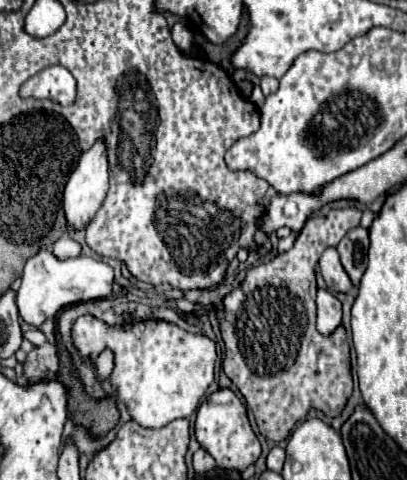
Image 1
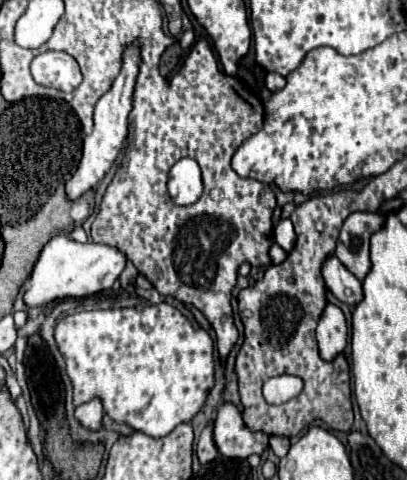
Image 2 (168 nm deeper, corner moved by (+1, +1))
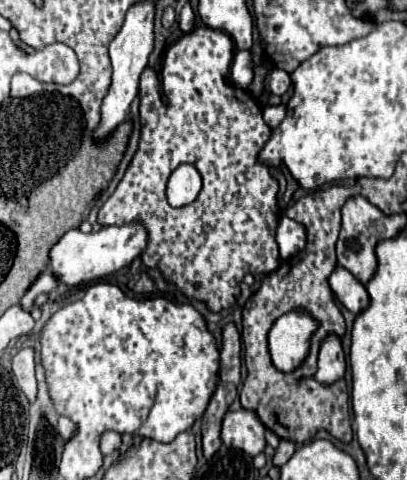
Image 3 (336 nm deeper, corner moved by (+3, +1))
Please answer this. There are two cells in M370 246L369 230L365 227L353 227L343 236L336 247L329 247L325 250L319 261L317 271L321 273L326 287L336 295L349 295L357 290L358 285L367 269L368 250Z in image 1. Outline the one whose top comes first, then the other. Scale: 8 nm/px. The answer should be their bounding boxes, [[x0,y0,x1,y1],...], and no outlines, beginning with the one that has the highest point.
[[336,226,369,290],[317,247,355,295]]

